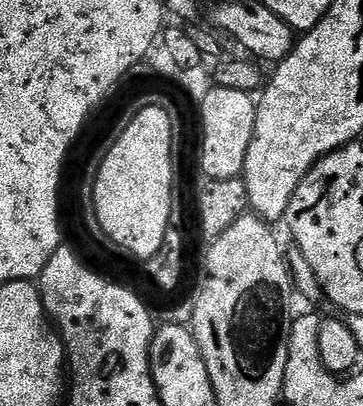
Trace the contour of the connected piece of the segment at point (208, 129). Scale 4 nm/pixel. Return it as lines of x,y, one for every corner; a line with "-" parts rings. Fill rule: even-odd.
212,86
204,100
199,101
200,108
200,168
203,174
210,180
222,178
234,178
244,171
246,154
250,150
252,135
256,129
256,106
257,101
249,93
236,89
224,89

